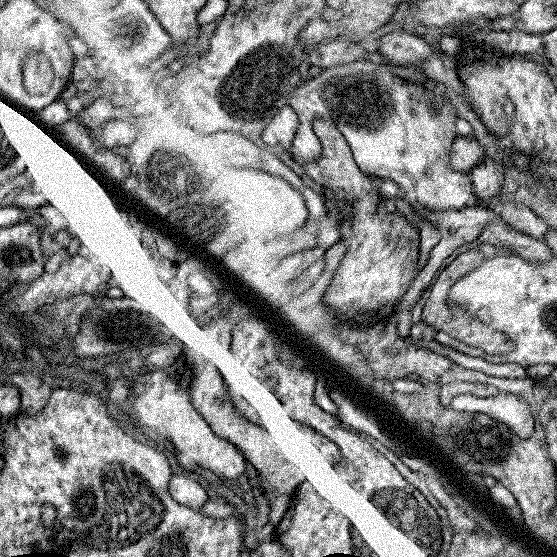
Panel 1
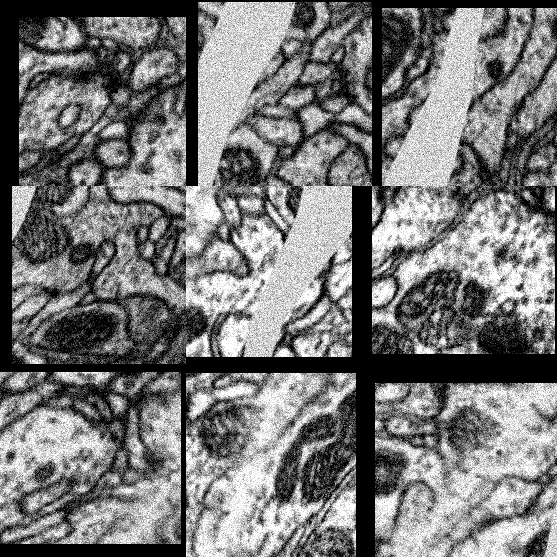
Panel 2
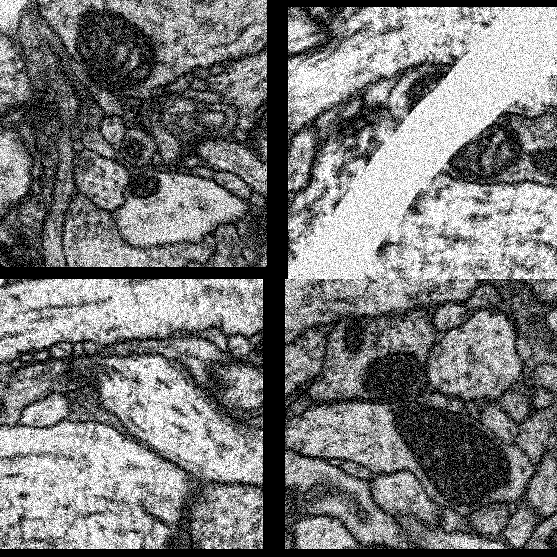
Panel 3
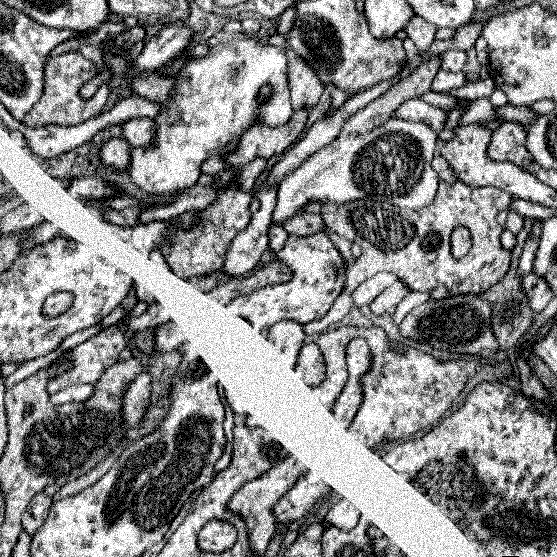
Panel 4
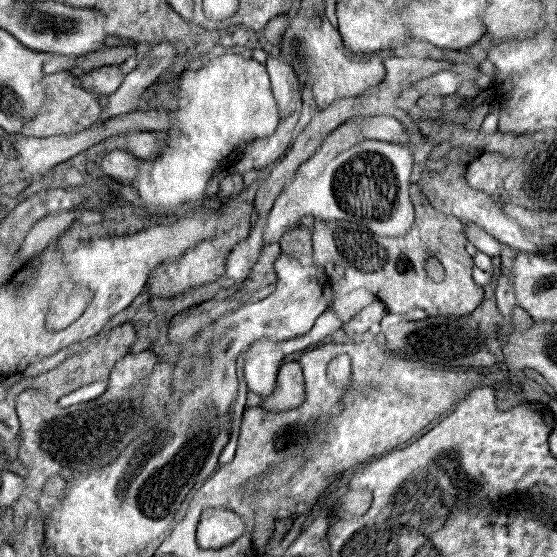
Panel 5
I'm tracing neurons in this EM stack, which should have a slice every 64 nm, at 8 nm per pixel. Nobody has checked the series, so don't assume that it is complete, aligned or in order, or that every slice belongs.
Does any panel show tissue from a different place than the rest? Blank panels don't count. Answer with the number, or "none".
3

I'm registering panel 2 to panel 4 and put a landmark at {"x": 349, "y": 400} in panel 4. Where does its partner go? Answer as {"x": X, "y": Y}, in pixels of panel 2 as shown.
{"x": 537, "y": 51}

